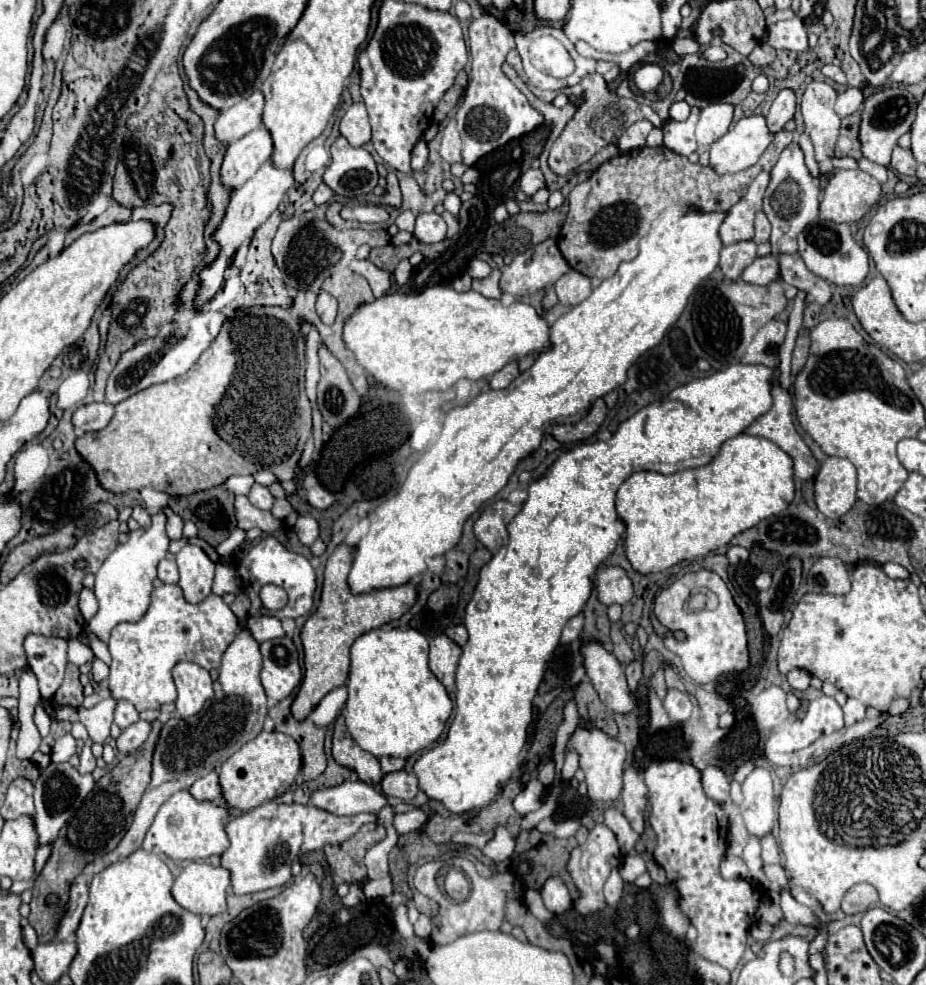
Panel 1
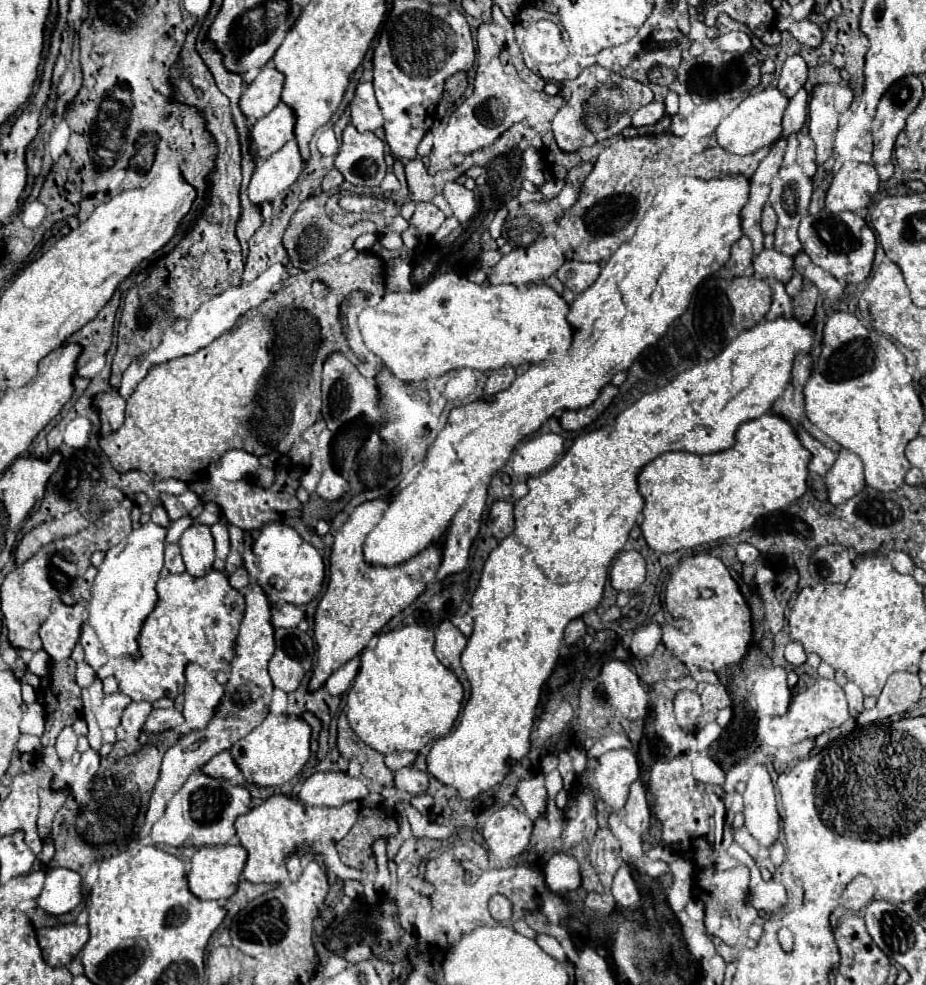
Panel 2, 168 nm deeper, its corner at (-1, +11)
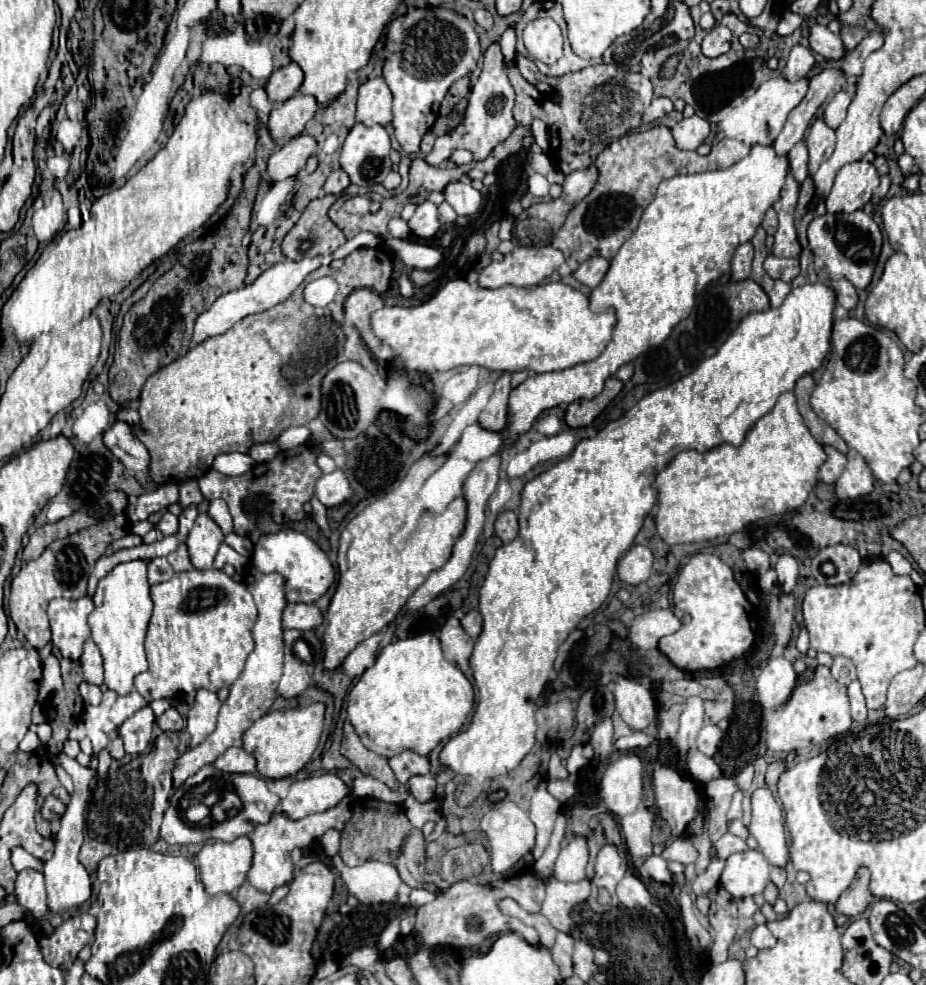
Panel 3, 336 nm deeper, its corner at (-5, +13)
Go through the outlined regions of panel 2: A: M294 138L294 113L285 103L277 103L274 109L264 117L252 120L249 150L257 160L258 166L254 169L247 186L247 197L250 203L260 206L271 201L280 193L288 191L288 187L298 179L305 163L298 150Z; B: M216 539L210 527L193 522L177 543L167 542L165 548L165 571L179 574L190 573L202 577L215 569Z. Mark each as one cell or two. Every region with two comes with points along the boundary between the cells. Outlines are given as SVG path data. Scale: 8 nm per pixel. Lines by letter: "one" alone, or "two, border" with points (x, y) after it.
A: two, border (292, 140), (288, 140), (278, 150), (259, 160)
B: two, border (177, 543), (181, 557), (185, 571)

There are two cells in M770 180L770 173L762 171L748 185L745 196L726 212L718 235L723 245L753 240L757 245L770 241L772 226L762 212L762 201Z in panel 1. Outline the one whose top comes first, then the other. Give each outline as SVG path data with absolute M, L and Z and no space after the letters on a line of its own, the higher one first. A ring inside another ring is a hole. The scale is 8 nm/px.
M762 171L748 185L745 196L726 212L718 235L723 245L735 244L754 237L754 218L762 211L762 201L770 180L770 173Z
M756 212L754 218L754 237L753 241L757 245L770 241L772 226L764 212Z

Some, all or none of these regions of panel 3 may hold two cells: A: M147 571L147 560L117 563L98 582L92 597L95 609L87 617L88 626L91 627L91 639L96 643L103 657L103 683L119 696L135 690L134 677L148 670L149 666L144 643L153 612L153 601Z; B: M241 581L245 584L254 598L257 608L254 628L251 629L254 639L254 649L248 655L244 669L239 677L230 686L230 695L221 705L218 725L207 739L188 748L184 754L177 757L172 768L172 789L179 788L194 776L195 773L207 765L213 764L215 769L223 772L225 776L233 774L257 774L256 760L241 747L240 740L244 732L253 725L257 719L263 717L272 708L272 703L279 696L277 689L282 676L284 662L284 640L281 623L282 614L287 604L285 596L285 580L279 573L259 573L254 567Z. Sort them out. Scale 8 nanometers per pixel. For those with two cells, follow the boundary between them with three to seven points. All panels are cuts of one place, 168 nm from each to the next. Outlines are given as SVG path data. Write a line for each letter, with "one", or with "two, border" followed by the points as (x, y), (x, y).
A: one
B: two, border (239, 743), (236, 742), (226, 748), (213, 761), (213, 764)

